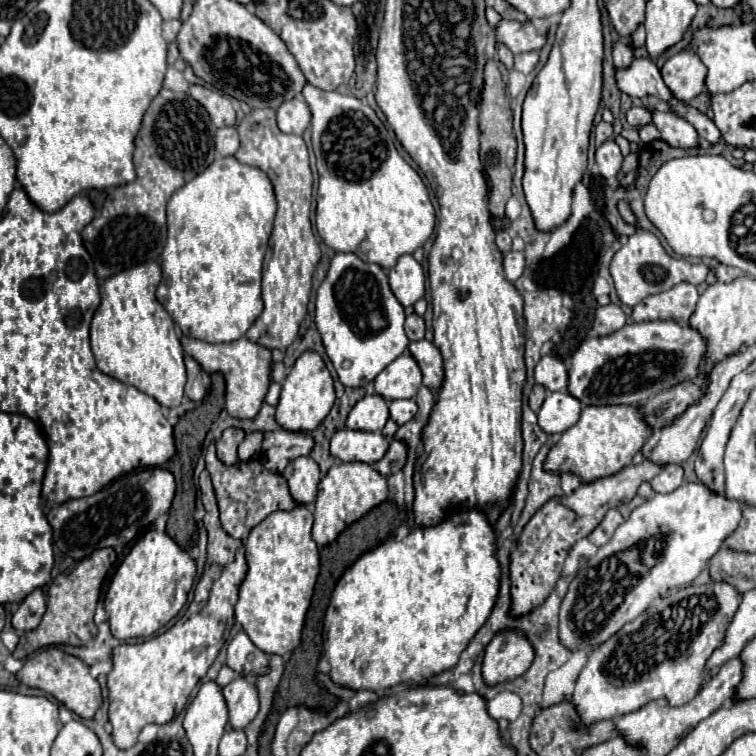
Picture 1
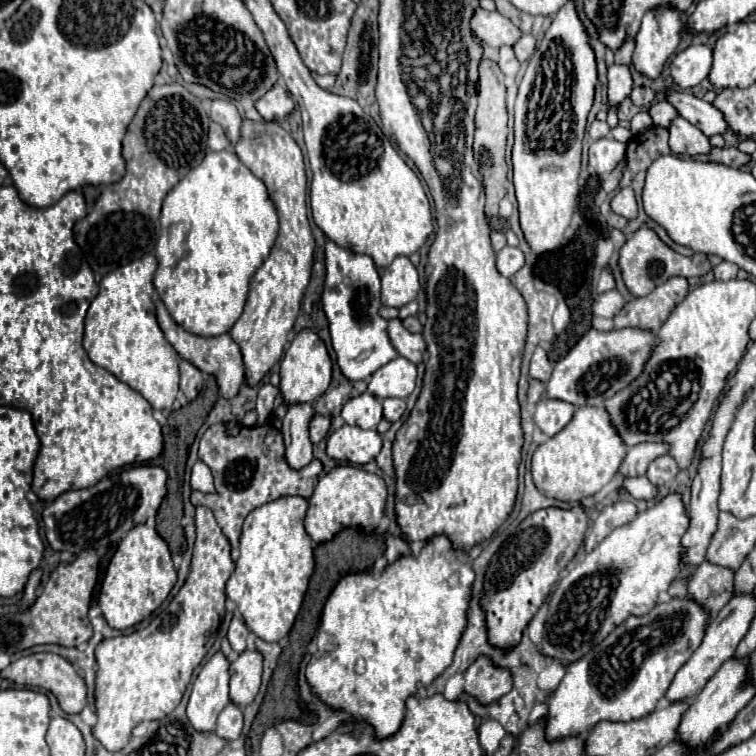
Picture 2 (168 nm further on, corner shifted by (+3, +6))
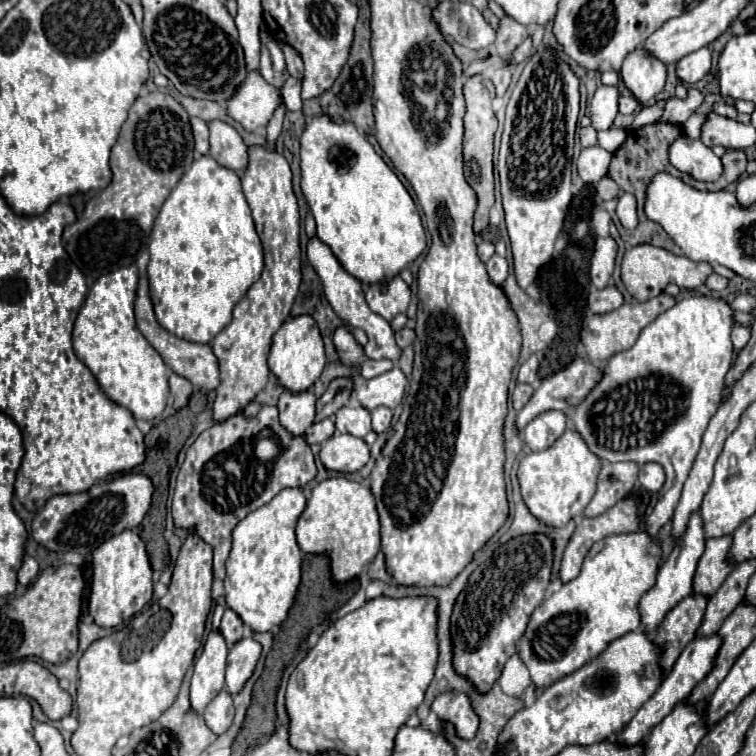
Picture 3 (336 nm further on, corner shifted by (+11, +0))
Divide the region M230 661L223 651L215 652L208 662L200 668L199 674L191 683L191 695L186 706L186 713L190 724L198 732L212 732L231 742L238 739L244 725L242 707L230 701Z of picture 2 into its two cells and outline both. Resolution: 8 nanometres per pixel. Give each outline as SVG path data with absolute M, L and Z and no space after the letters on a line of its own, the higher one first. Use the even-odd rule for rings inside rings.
M223 651L215 652L191 683L186 713L198 732L214 733L217 716L230 702L230 661Z
M232 701L225 705L225 708L223 708L222 712L217 716L214 733L220 736L220 738L224 738L227 742L238 739L244 725L241 710L242 707L237 706L237 704Z

